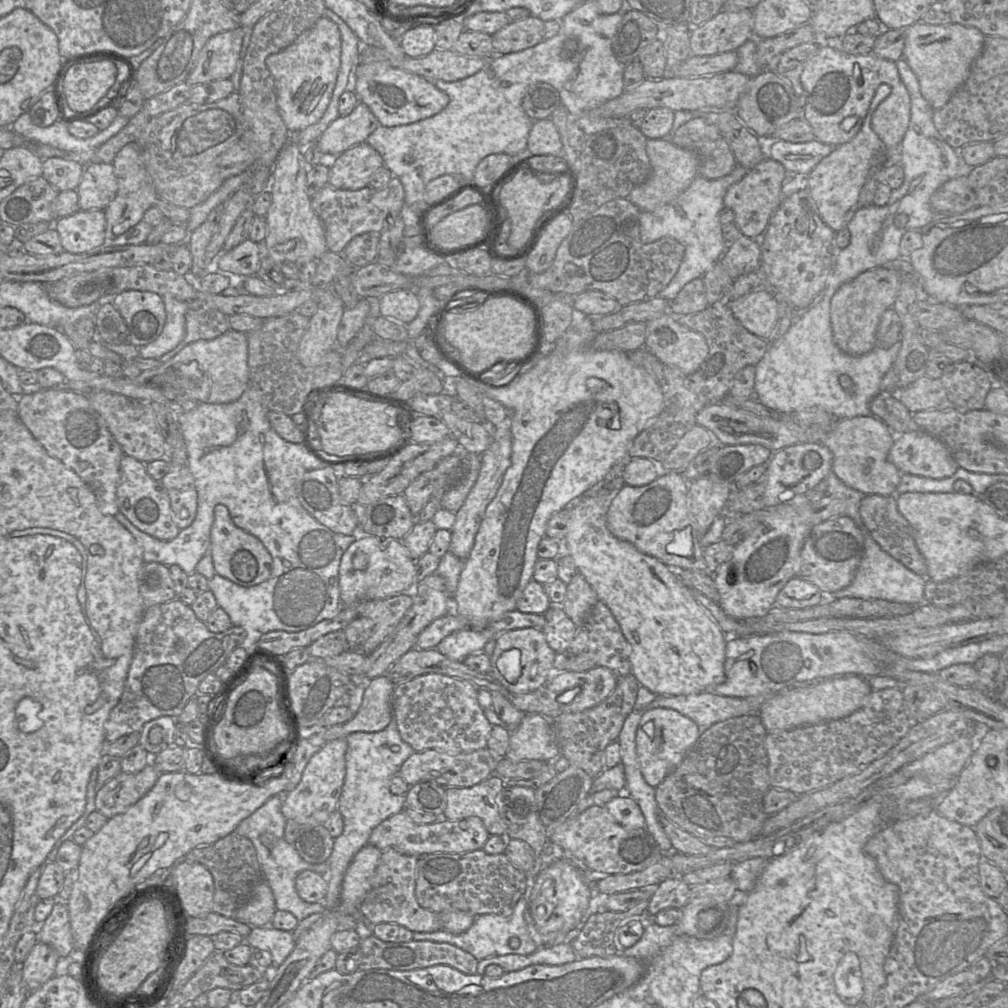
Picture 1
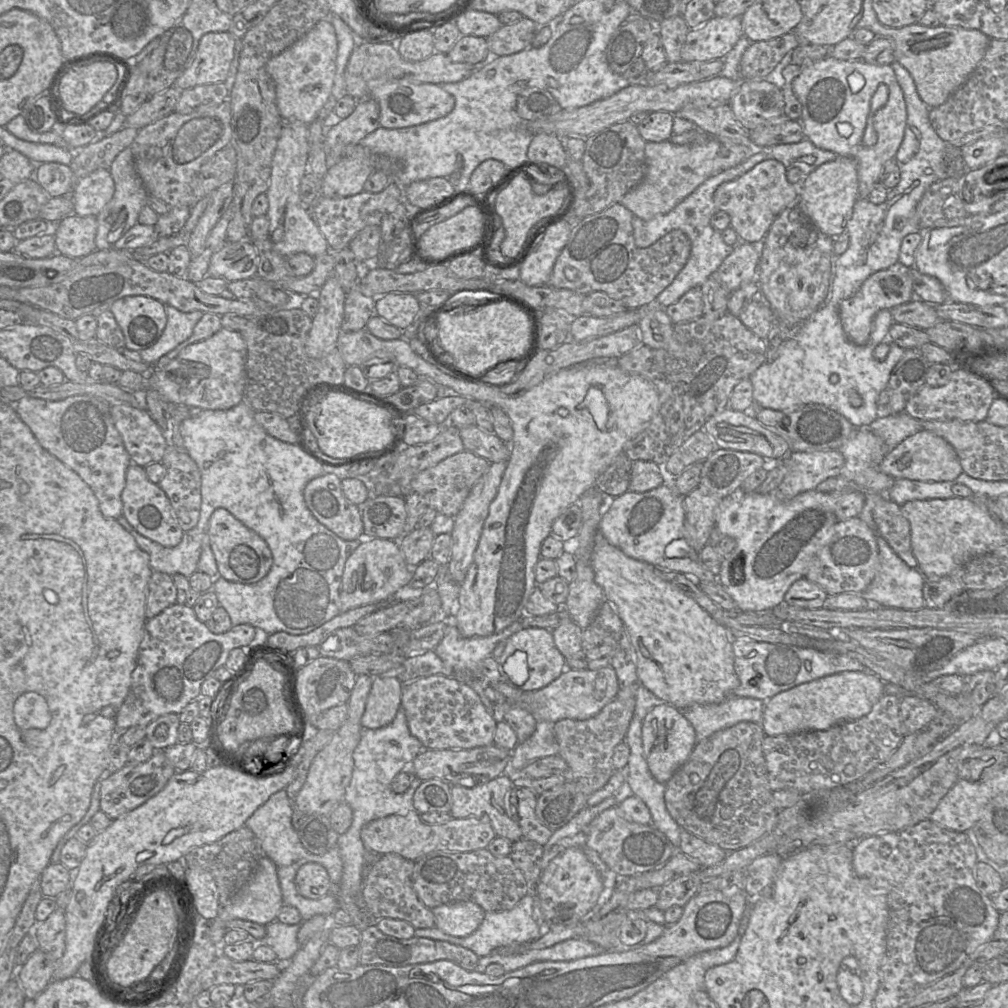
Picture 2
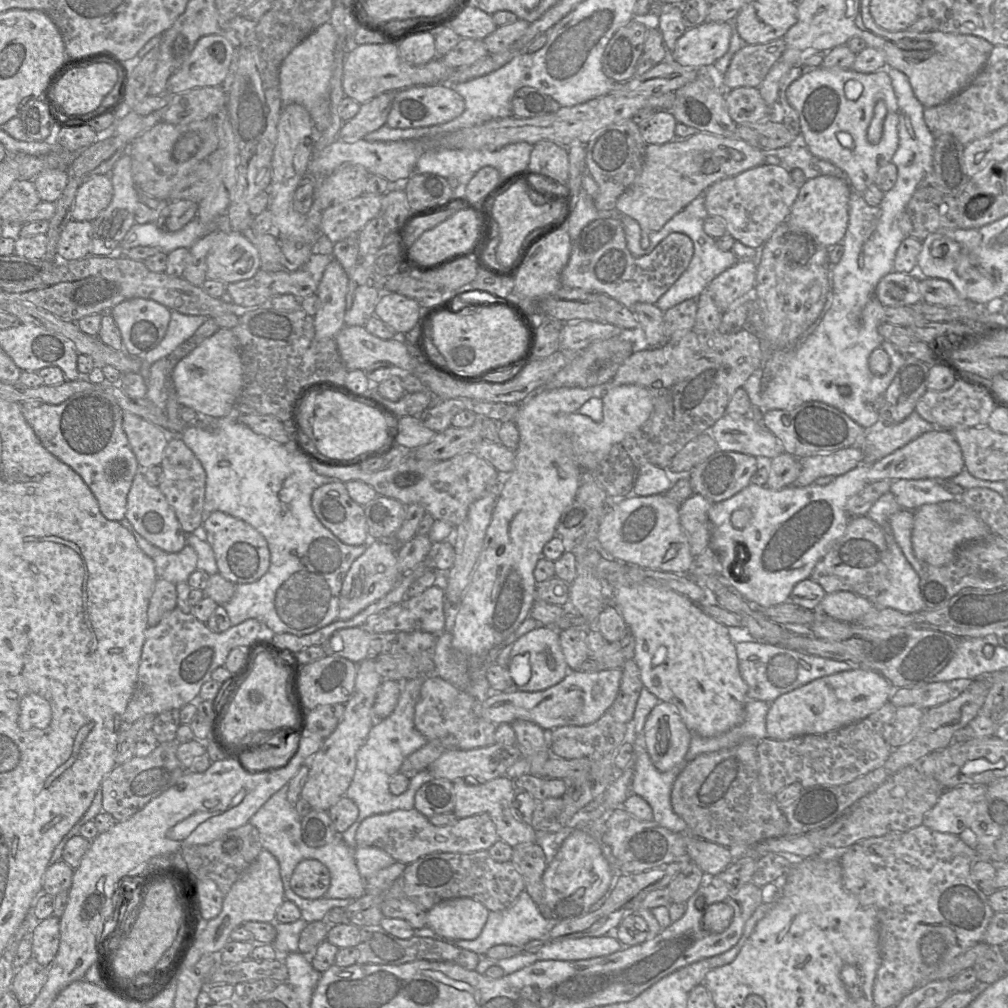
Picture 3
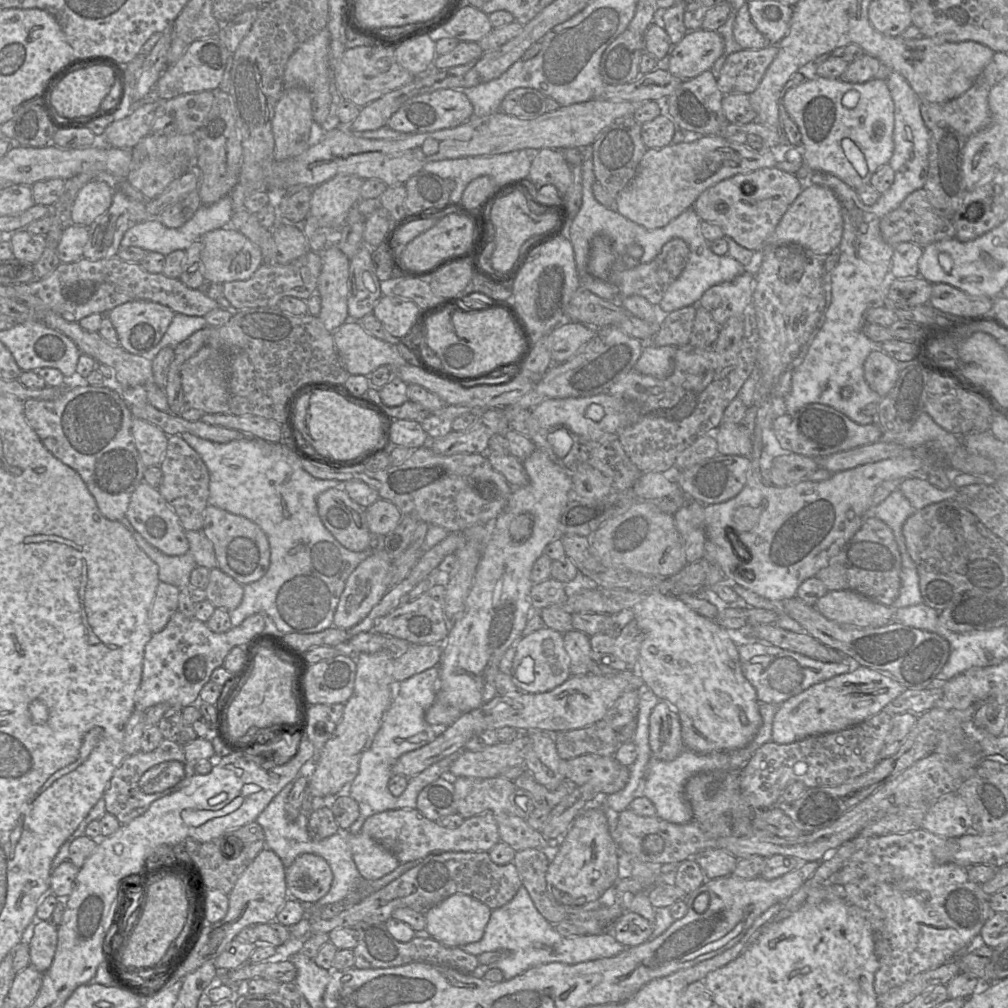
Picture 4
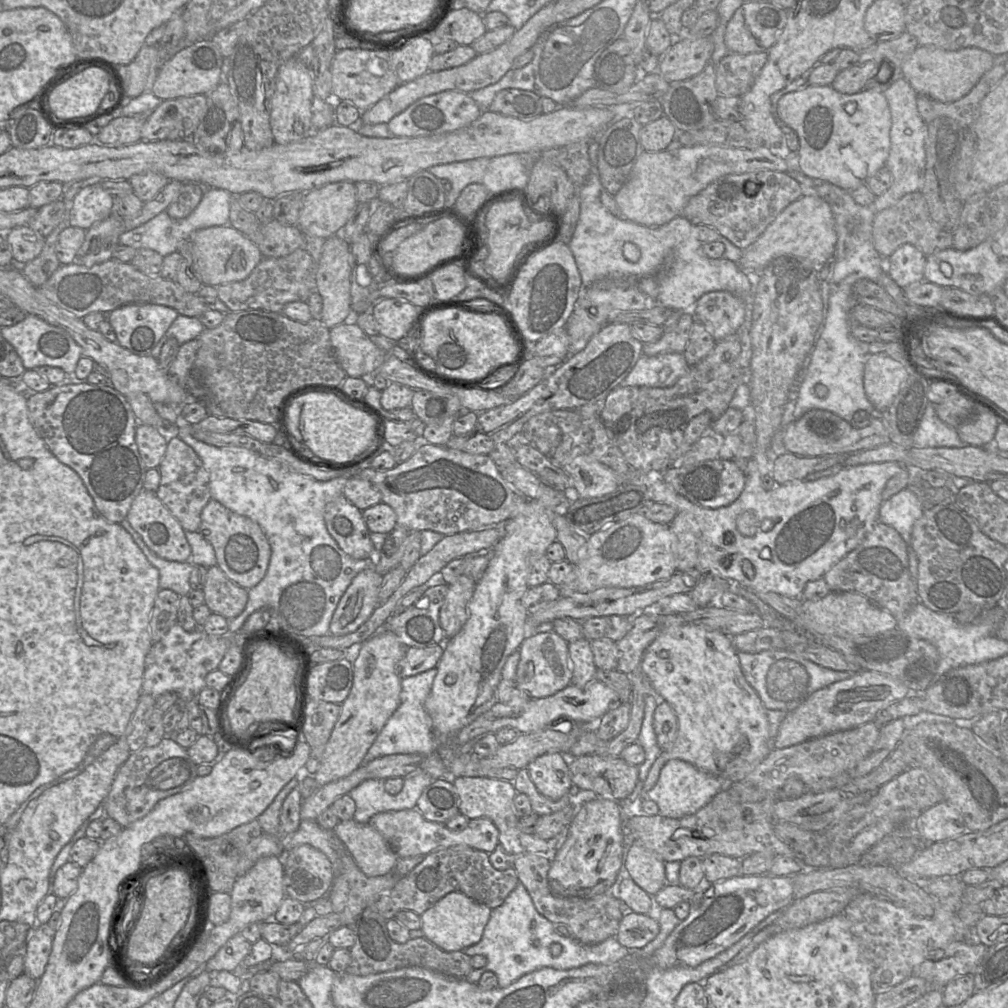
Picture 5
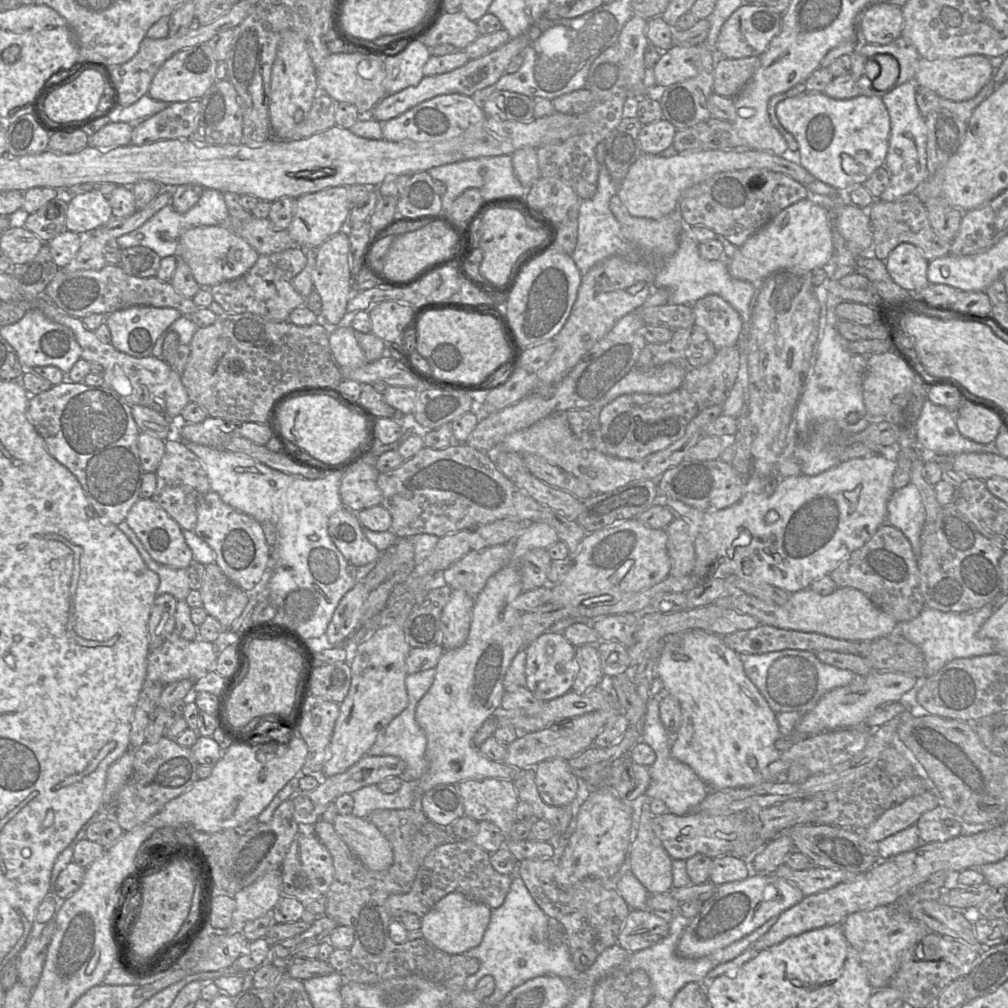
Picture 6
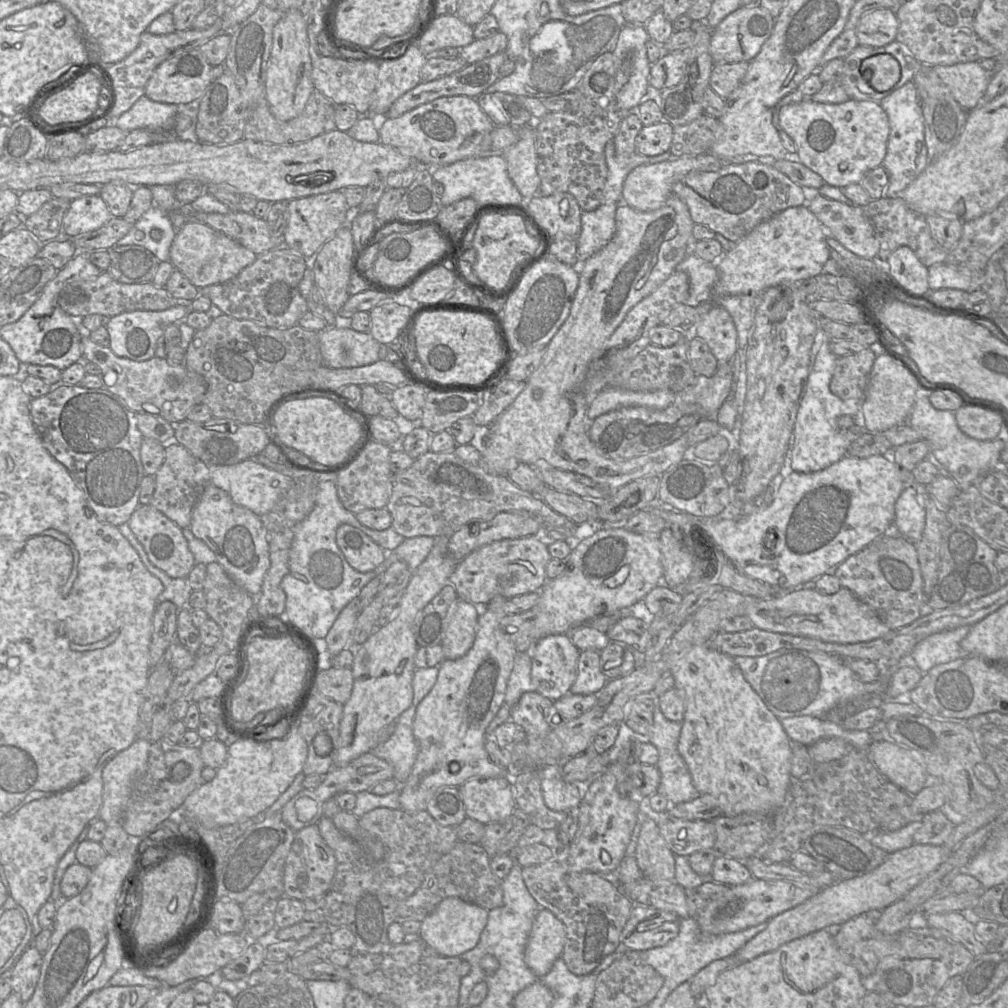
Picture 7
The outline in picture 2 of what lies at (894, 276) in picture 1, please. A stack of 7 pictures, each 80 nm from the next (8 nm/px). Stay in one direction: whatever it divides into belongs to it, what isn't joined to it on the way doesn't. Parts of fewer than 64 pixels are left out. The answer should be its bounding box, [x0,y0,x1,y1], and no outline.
[839,263,915,344]

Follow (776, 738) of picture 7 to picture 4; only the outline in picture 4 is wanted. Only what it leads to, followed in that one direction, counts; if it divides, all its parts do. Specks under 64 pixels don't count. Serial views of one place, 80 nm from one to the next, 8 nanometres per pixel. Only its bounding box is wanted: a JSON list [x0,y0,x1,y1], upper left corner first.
[633,592,762,754]

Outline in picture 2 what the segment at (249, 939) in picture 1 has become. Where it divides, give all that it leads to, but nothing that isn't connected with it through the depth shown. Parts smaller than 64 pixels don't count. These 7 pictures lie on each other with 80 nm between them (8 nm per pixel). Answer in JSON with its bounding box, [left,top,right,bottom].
[256,920,301,970]

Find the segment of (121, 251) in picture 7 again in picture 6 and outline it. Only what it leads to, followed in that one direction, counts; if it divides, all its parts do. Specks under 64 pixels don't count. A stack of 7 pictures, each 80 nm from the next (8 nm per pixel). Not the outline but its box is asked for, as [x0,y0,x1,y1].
[119,246,161,278]

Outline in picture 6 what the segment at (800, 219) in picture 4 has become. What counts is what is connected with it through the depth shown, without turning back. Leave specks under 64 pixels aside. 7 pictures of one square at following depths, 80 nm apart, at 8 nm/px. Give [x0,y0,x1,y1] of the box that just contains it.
[728,198,833,283]

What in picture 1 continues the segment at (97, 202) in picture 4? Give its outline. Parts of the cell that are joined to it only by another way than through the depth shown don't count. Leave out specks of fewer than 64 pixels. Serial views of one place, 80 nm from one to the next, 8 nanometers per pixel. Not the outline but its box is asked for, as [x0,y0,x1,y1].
[76,163,118,210]

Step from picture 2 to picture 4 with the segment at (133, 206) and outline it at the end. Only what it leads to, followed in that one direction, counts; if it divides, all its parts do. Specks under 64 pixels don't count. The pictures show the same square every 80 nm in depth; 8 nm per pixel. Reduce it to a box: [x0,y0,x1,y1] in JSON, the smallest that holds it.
[83,186,130,261]

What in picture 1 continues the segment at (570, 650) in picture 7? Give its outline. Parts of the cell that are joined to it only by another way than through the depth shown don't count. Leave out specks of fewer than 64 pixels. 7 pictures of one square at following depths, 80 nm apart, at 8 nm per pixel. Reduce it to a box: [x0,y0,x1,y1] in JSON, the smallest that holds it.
[491,627,556,694]

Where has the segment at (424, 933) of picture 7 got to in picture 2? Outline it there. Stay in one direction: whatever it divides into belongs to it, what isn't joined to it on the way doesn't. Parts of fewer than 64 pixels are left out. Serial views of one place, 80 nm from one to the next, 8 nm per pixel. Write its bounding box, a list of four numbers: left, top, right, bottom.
[431,901,486,937]

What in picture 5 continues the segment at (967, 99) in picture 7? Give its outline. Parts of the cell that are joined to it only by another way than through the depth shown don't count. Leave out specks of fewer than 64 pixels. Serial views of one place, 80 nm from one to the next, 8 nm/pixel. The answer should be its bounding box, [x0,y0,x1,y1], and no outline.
[902,46,995,103]

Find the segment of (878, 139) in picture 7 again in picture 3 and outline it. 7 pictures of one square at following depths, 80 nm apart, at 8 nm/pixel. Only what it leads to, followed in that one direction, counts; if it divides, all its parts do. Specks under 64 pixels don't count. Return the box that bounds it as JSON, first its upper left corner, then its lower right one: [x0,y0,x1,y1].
[786,66,899,194]

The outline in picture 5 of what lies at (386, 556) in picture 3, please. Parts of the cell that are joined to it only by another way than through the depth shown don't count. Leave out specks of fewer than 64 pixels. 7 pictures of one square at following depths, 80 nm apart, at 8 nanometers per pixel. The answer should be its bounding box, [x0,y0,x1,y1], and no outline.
[330,568,382,636]

